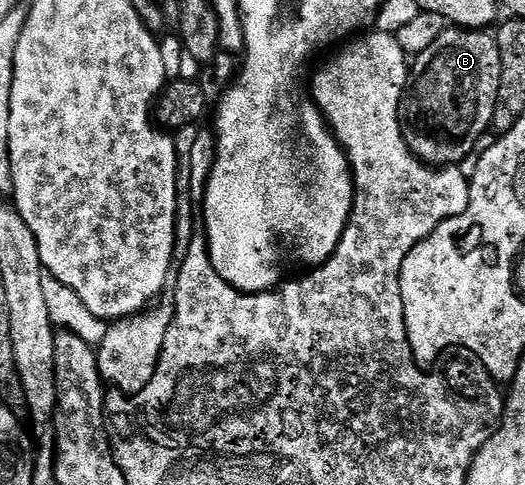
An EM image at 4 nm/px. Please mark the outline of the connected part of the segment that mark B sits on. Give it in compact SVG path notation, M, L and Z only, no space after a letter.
M449 26L419 56L414 57L409 68L407 87L399 103L399 125L403 127L405 142L412 152L424 162L435 166L459 166L475 148L475 143L491 128L493 106L501 78L499 43L487 30Z

